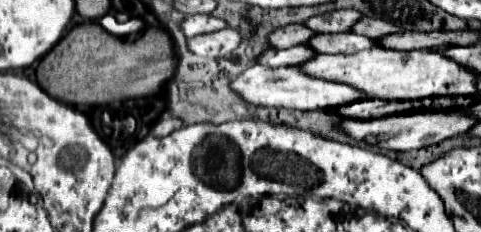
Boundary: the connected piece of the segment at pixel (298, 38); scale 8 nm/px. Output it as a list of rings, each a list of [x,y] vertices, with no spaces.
[[[287,24],[287,26],[275,28],[267,36],[267,42],[273,48],[291,48],[291,46],[297,46],[297,44],[307,44],[313,34],[315,32],[307,30],[303,24]]]

